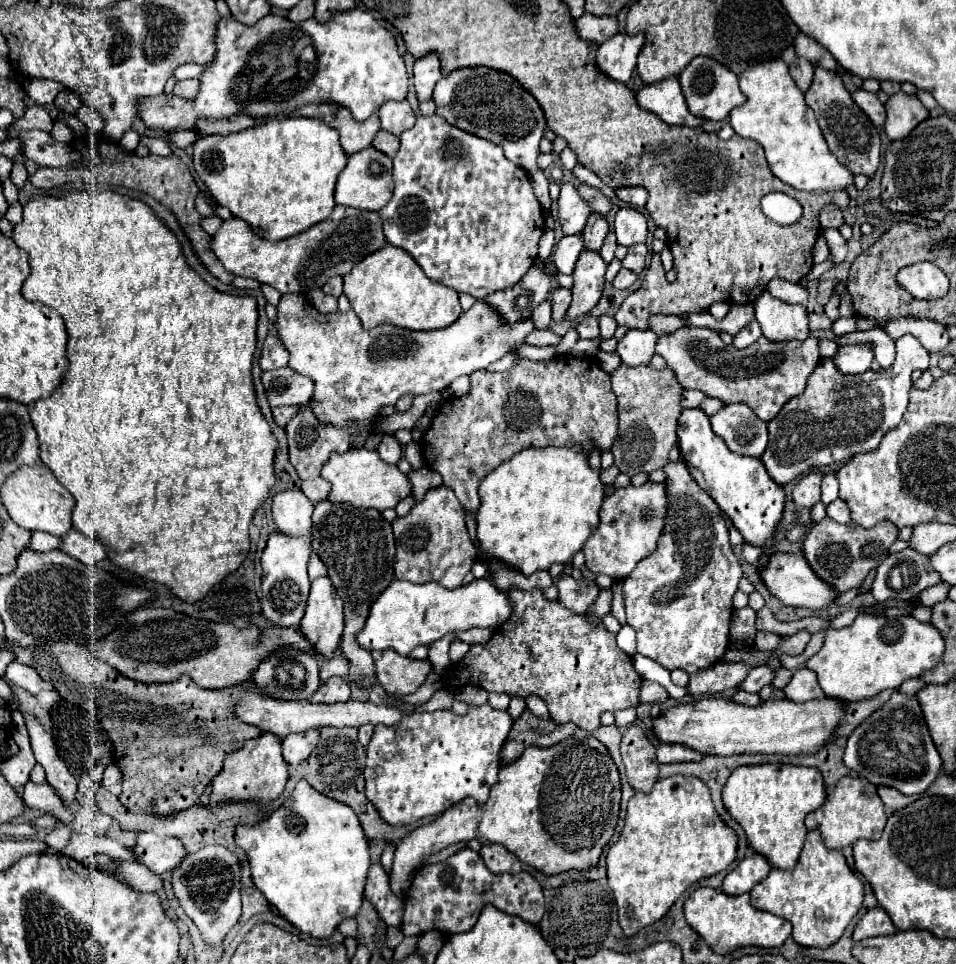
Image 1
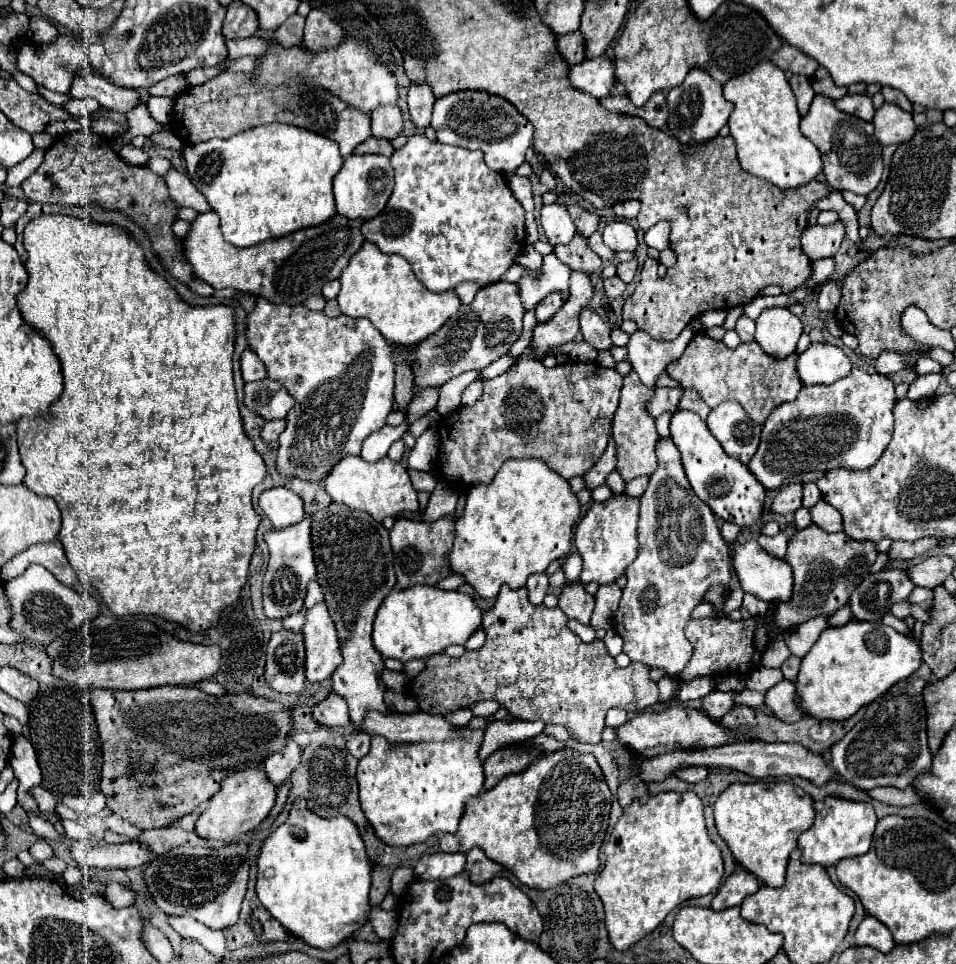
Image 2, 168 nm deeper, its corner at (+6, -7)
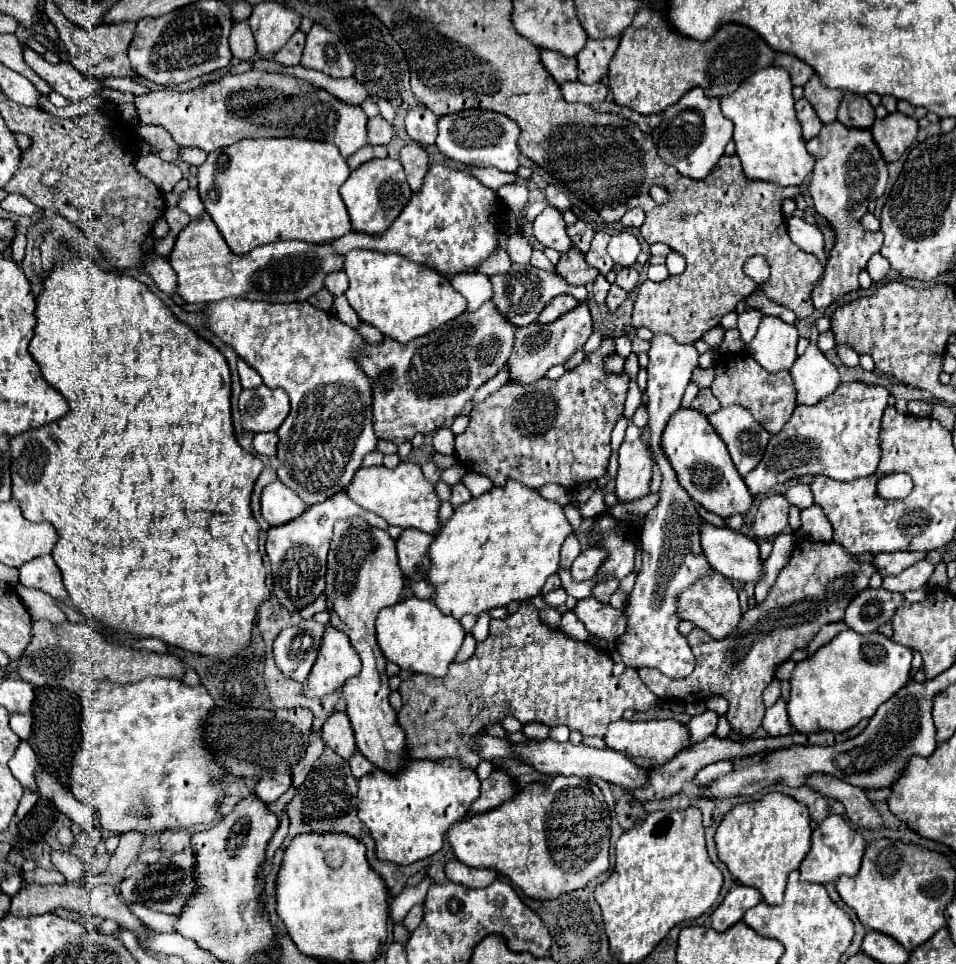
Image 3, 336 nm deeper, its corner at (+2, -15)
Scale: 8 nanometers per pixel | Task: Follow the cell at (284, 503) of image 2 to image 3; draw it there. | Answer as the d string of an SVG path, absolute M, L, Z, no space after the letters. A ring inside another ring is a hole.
M274 481L264 487L262 497L260 497L260 507L262 507L262 517L270 525L282 525L298 517L302 511L306 511L304 501L290 491L282 481Z

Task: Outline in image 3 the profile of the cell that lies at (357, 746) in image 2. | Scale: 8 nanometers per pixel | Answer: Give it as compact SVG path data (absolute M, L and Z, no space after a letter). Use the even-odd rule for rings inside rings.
M356 751L354 757L350 759L350 767L352 767L352 775L354 775L356 779L360 779L362 775L368 775L368 773L374 771L374 765L372 765L368 759L364 759L358 751Z

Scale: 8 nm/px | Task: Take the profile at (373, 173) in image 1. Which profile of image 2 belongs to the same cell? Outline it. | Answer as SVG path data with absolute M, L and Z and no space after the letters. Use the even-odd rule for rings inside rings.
M350 155L344 159L342 169L334 177L334 199L338 215L348 219L372 219L378 215L390 199L394 187L394 171L390 159L382 155Z

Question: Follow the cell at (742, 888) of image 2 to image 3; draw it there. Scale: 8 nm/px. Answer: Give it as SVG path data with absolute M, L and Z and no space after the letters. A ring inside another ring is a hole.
M736 885L730 889L730 893L724 897L724 901L714 909L712 913L712 927L716 931L726 931L734 923L738 923L748 909L758 905L762 901L762 895L754 887Z

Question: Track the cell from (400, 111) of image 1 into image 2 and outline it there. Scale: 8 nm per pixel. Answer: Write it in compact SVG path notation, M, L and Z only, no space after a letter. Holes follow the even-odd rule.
M384 105L384 107L378 107L370 113L370 117L374 119L374 129L372 133L376 137L382 137L382 139L394 139L402 133L402 127L404 127L404 119L402 119L402 111L398 105Z

